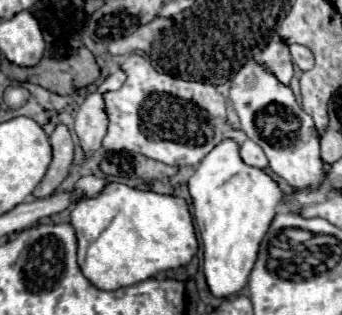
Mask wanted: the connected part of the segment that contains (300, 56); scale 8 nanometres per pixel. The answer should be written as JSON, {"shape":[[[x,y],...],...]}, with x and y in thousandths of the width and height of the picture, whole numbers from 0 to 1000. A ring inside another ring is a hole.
{"shape":[[[851,140],[851,146],[845,146],[845,165],[851,165],[857,197],[863,197],[880,222],[909,222],[909,216],[915,216],[921,178],[915,178],[915,165],[909,165],[898,146],[880,146],[880,140]]]}

